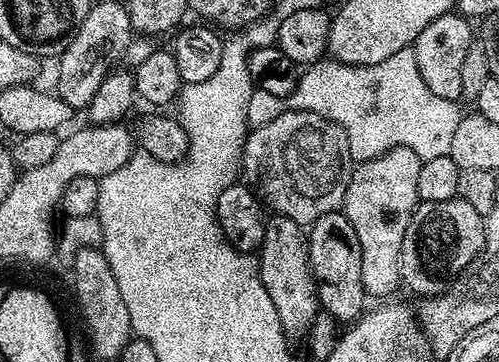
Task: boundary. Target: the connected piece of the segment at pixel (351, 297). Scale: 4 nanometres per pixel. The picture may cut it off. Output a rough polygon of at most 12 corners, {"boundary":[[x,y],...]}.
{"boundary":[[346,214],[310,223],[320,307],[340,324],[364,313],[361,244]]}

